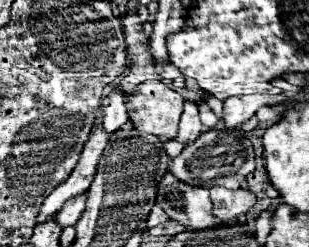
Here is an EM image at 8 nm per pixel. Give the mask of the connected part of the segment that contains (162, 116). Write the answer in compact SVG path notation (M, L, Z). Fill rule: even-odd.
M155 78L141 82L135 94L125 94L125 106L133 126L143 134L155 134L167 140L177 136L183 102L179 92Z

